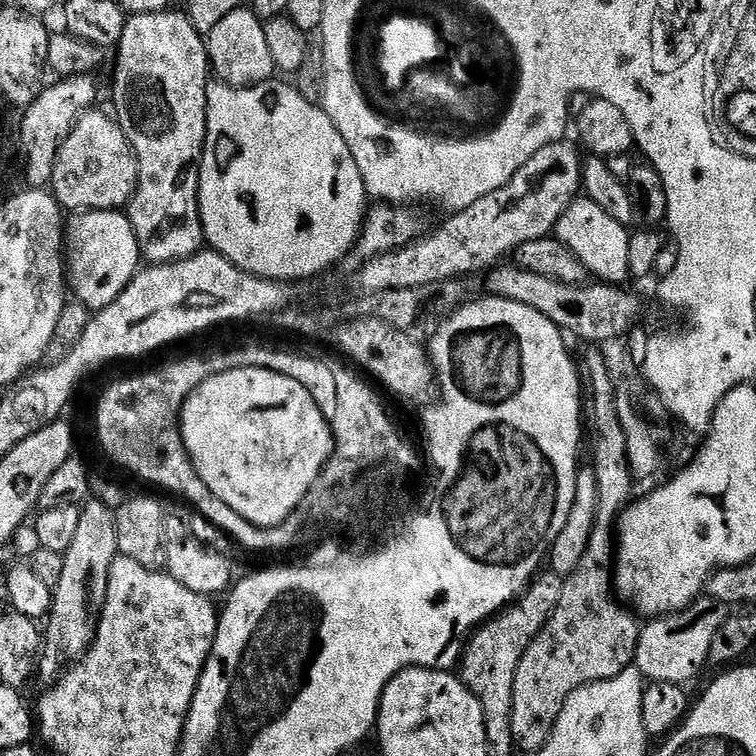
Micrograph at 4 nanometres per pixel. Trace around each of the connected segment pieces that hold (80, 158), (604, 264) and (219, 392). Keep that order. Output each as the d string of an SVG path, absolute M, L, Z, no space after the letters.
M89 110L60 146L50 191L61 209L72 214L127 209L140 182L140 160L119 119Z
M587 198L573 200L572 205L556 223L554 235L557 240L568 244L575 253L579 254L595 277L607 277L604 276L607 272L622 272L622 274L628 272L631 240L629 229L615 214L606 211L598 202Z
M224 368L207 376L184 402L180 430L197 477L232 511L262 528L278 527L297 515L296 507L309 499L308 491L336 451L333 425L312 393L302 382L265 368Z

